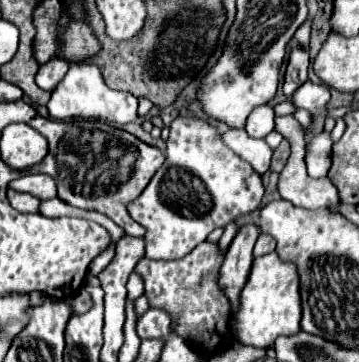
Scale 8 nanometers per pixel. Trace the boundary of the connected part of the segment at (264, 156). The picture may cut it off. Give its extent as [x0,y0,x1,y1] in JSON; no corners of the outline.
[220,129,272,175]

